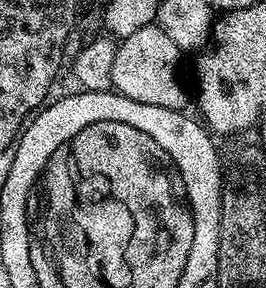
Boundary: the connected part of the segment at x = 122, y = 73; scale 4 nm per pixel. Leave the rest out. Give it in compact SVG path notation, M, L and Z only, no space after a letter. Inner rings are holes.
M153 23L142 27L117 44L112 89L143 105L183 110L184 104L190 101L190 93L184 90L180 82L180 57L182 51L159 25Z

